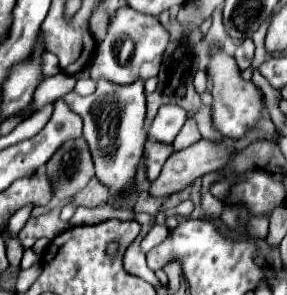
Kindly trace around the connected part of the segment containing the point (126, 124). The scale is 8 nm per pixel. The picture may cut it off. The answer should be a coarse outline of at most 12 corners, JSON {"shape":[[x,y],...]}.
{"shape":[[98,80],[64,102],[84,120],[96,178],[114,202],[146,142],[144,82]]}

